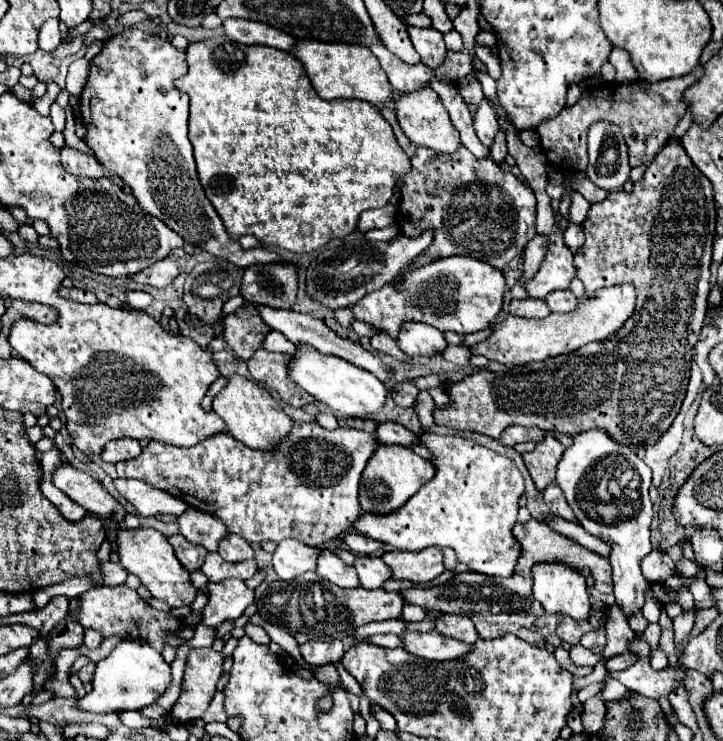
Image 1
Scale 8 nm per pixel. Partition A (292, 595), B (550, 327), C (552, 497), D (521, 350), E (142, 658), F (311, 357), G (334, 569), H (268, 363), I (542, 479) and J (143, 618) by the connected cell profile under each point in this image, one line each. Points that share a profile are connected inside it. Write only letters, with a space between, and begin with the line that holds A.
A
B D
C
E
F
G
H
I
J

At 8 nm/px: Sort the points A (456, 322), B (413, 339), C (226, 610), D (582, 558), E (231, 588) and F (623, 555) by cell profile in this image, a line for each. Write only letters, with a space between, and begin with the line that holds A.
A
B
C E
D
F

